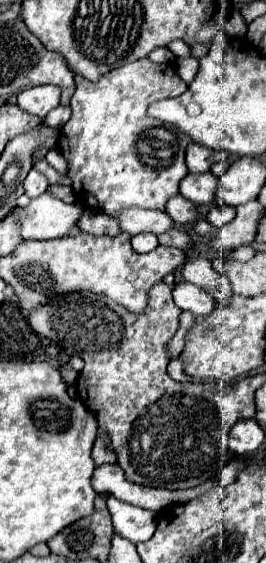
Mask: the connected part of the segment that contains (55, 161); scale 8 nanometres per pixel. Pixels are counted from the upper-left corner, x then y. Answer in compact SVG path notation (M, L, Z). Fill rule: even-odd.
M51 149L51 151L45 155L45 159L49 161L51 167L55 167L55 169L59 171L61 177L67 177L67 169L69 169L69 167L67 167L67 163L65 163L65 157L63 157L59 151L53 151L53 149Z

